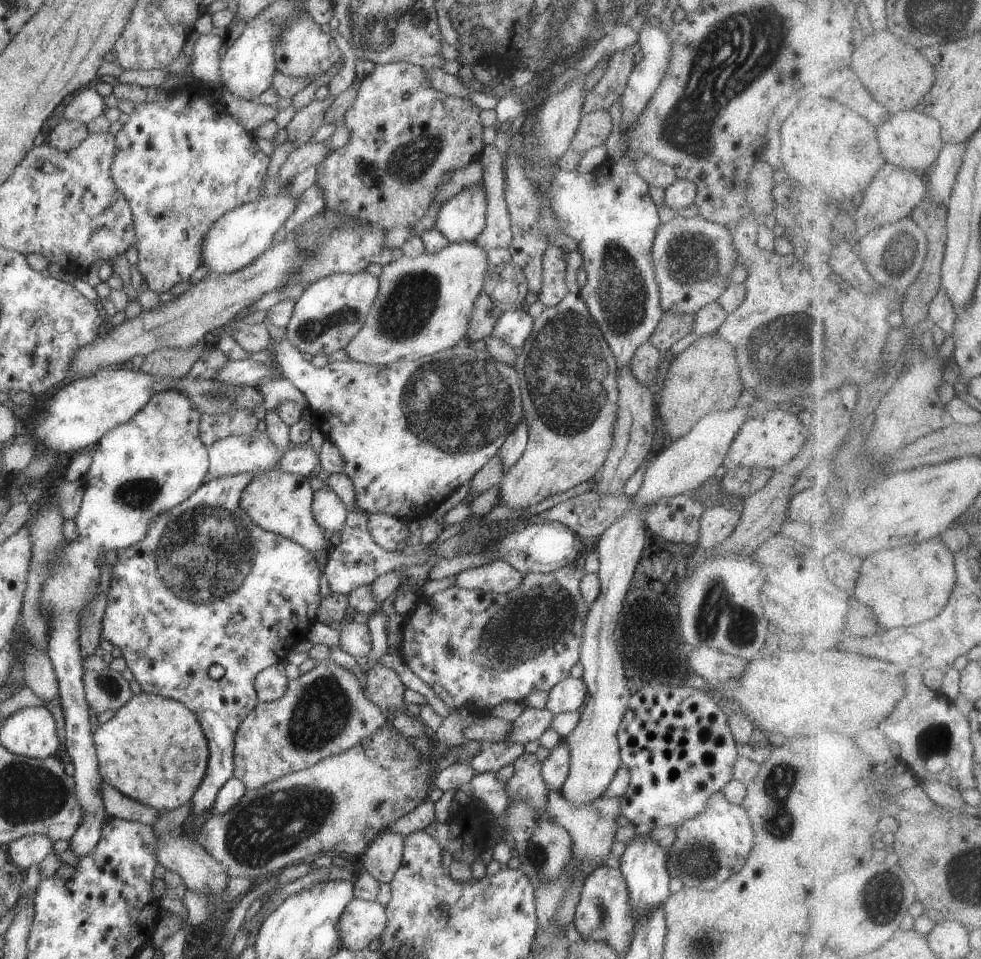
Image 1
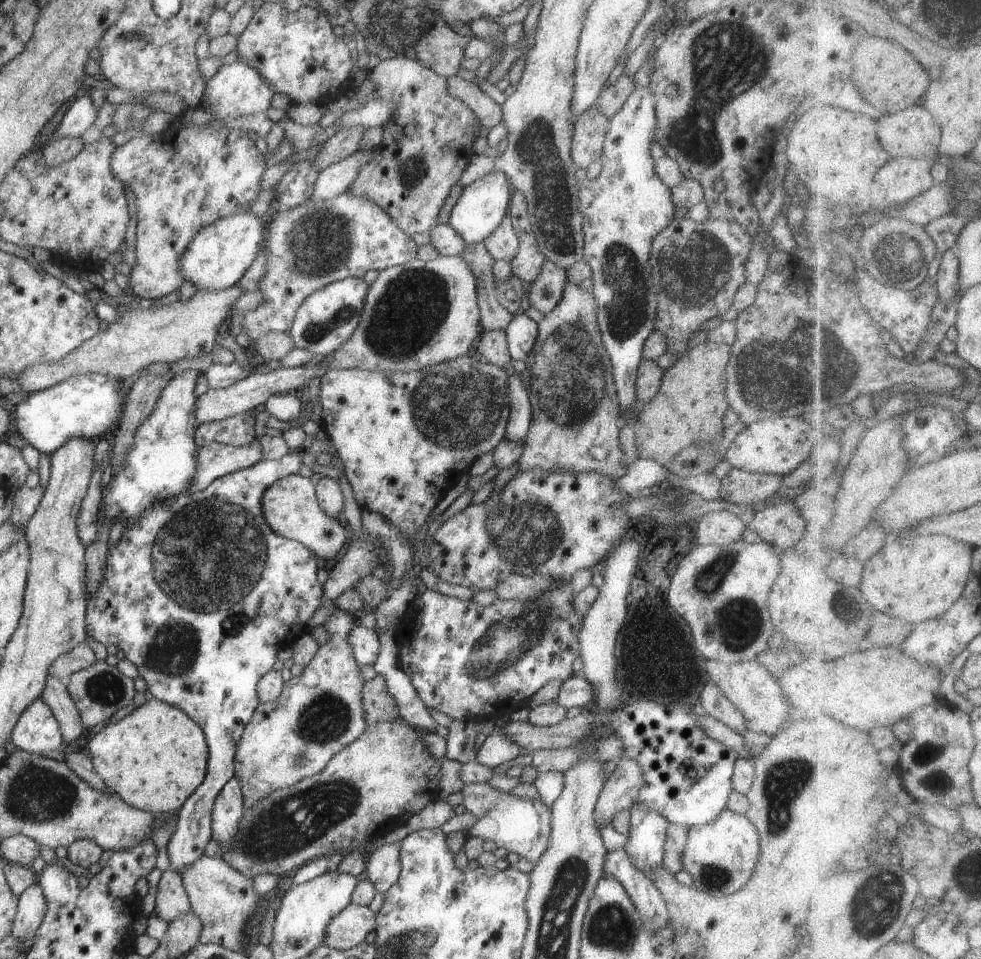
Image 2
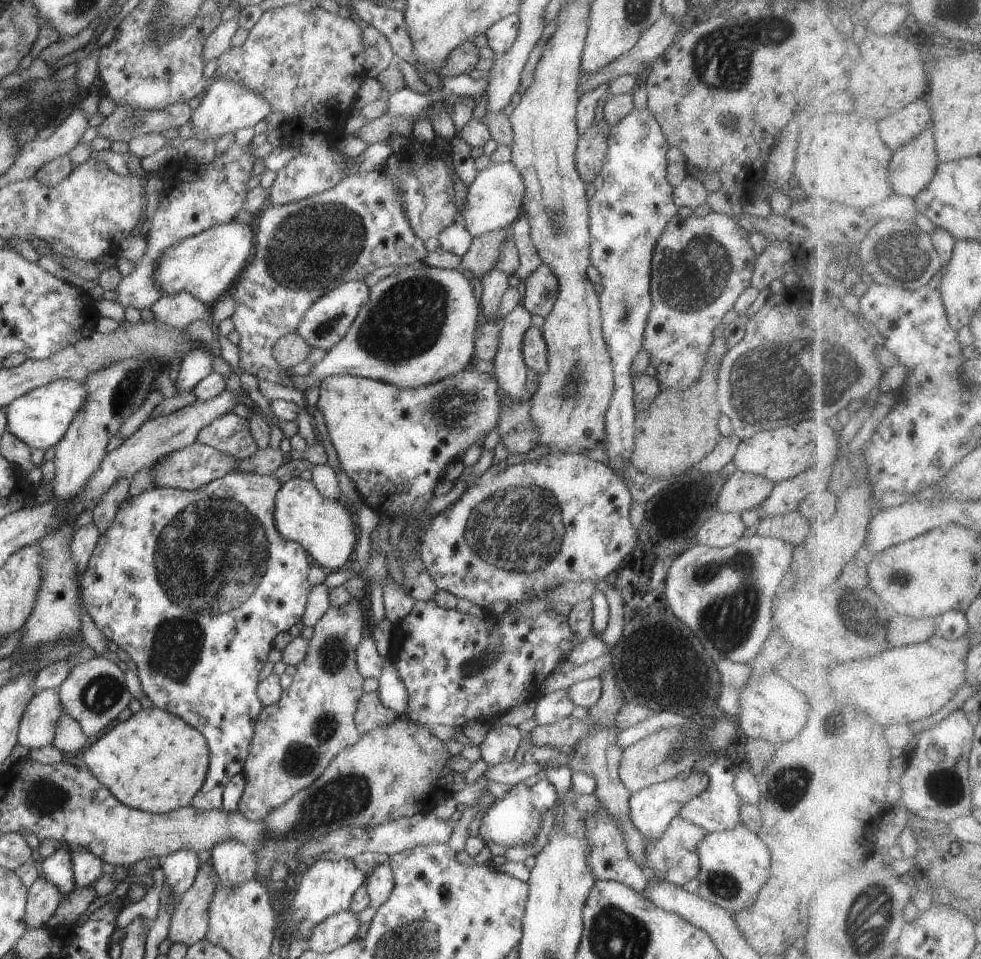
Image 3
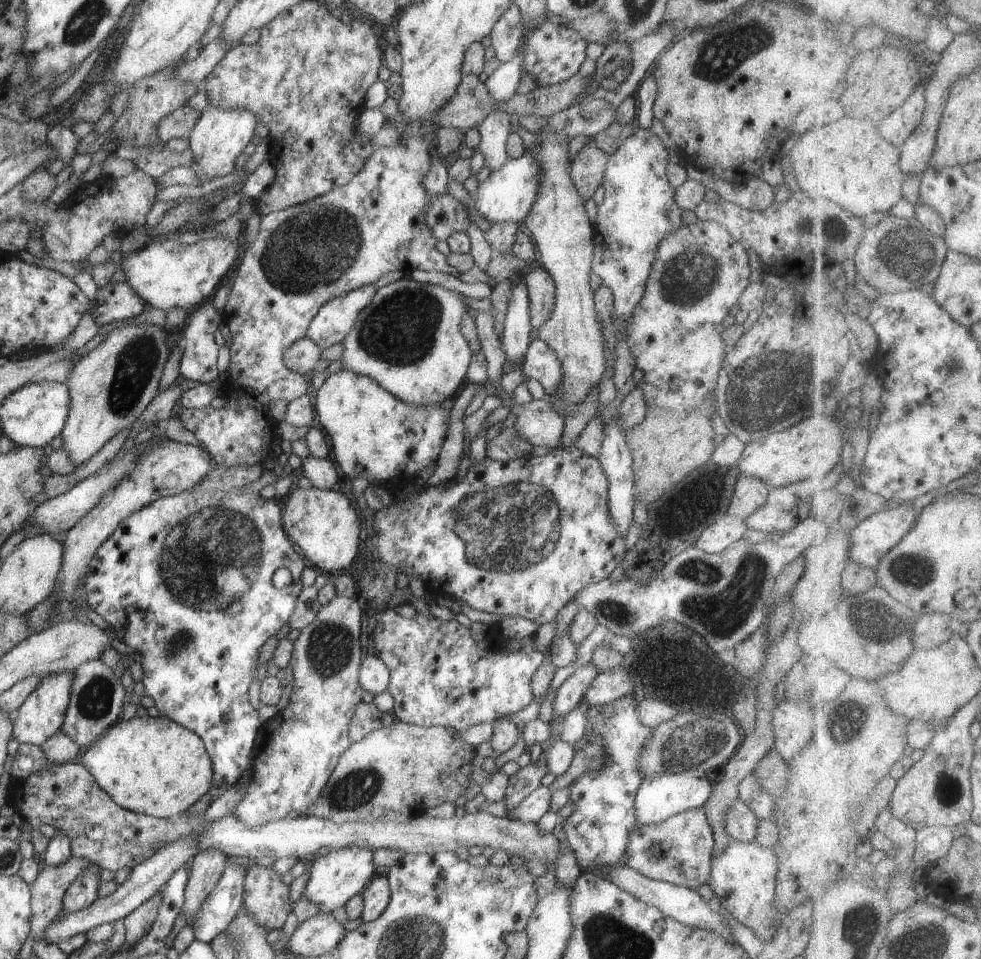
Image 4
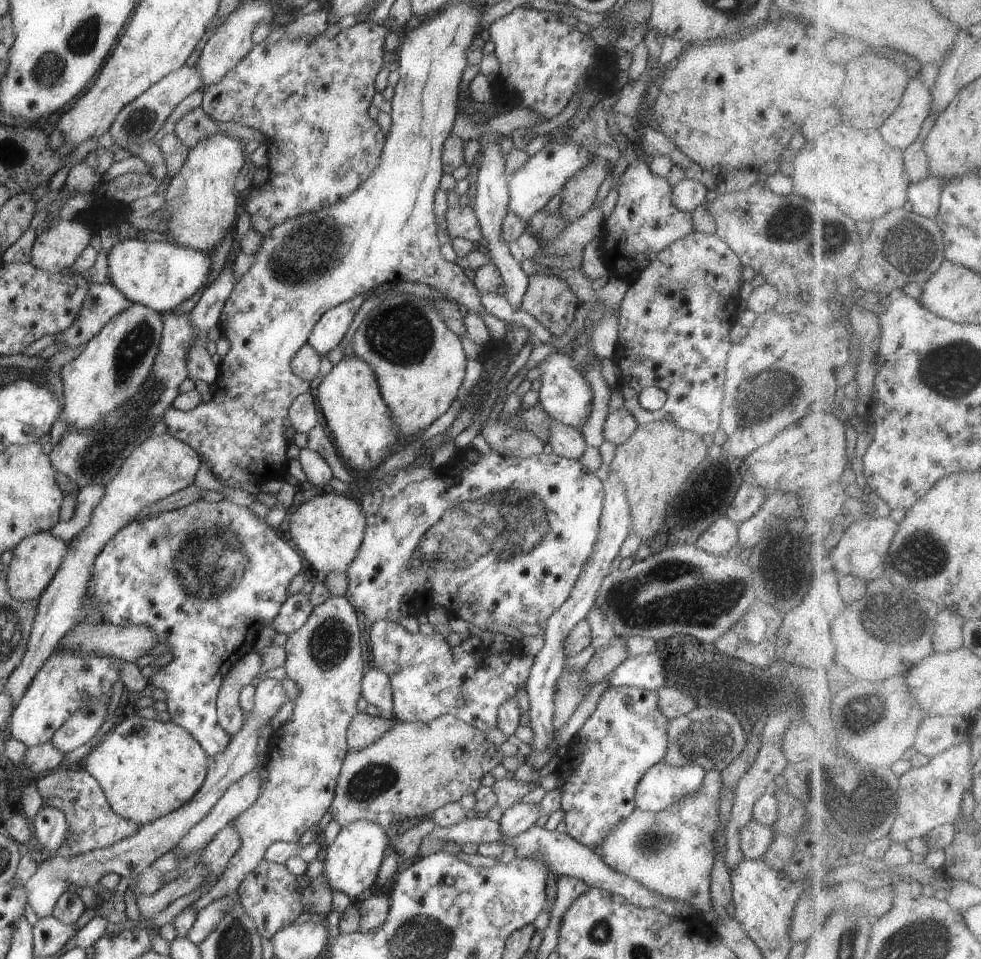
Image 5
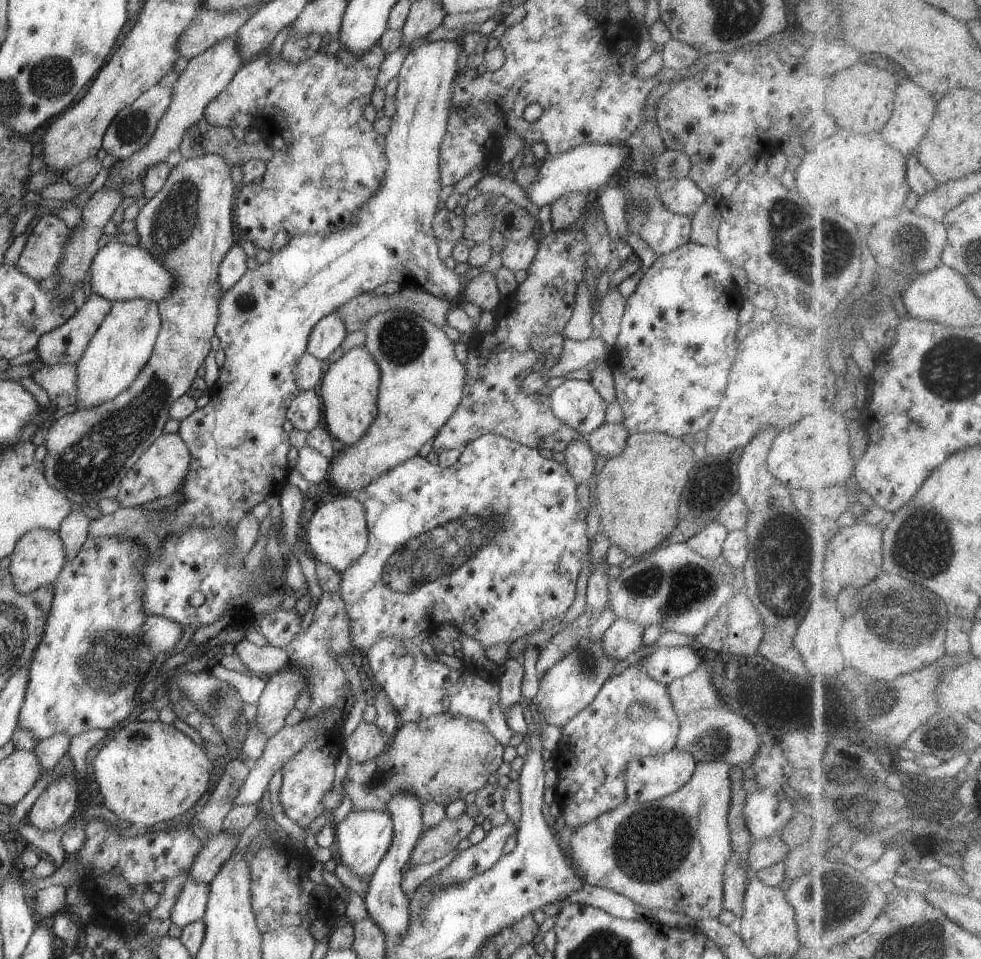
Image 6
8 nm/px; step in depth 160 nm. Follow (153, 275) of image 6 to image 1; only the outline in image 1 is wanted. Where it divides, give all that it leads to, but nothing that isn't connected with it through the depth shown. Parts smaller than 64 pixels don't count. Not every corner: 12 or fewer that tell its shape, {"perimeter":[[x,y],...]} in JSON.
{"perimeter":[[289,186],[226,212],[202,244],[209,272],[244,269],[296,210]]}

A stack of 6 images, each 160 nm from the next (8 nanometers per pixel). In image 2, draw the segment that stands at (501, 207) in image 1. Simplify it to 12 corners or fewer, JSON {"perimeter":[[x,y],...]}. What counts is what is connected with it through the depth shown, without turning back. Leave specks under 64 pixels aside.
{"perimeter":[[508,216],[482,243],[495,261],[510,263],[519,238]]}

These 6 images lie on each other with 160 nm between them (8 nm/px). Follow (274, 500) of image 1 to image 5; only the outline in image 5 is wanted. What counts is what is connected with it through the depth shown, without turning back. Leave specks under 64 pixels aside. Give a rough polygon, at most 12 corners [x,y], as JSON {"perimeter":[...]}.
{"perimeter":[[299,498],[290,536],[320,575],[345,573],[367,525],[361,504]]}

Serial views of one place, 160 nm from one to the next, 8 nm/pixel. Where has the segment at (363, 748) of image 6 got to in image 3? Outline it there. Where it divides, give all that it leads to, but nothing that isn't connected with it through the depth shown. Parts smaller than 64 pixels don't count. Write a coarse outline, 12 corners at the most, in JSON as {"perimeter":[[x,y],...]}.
{"perimeter":[[377,691],[363,693],[354,715],[362,736],[398,714],[386,708]]}

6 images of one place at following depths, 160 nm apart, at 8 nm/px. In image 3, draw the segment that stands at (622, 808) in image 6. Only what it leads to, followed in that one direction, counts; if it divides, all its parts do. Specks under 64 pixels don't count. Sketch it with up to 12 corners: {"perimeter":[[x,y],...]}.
{"perimeter":[[680,816],[646,844],[647,866],[684,886],[698,876],[707,834]]}

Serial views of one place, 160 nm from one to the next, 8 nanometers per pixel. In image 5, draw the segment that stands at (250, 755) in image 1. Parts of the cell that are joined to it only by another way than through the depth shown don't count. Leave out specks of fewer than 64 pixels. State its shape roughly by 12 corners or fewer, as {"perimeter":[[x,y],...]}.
{"perimeter":[[330,595],[287,635],[300,693],[271,736],[268,778],[234,820],[236,894],[276,841],[330,810],[359,712],[358,614]]}

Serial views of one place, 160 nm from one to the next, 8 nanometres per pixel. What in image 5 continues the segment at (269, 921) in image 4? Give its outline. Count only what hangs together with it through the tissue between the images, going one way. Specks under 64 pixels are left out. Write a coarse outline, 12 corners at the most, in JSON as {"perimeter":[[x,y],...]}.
{"perimeter":[[262,859],[236,895],[261,938],[302,912],[285,864]]}

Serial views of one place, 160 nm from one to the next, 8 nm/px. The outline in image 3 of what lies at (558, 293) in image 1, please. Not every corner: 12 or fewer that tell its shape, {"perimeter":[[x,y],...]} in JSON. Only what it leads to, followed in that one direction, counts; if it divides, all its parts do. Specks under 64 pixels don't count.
{"perimeter":[[542,263],[524,280],[521,304],[548,316],[558,281]]}

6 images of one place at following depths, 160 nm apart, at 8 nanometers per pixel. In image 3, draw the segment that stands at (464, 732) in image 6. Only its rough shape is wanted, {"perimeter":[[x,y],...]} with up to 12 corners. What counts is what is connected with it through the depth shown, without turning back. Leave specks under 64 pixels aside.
{"perimeter":[[378,725],[265,818],[276,863],[341,826],[430,813],[465,786],[443,739]]}

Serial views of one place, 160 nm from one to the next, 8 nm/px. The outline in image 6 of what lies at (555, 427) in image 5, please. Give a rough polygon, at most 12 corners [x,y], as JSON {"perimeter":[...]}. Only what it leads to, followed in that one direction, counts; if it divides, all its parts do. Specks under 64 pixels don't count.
{"perimeter":[[587,440],[572,441],[563,450],[574,482],[589,484],[597,456]]}

